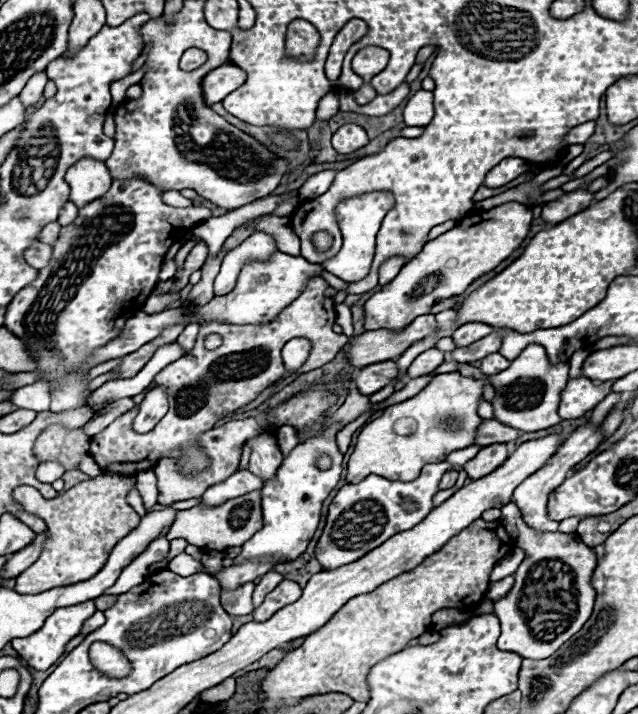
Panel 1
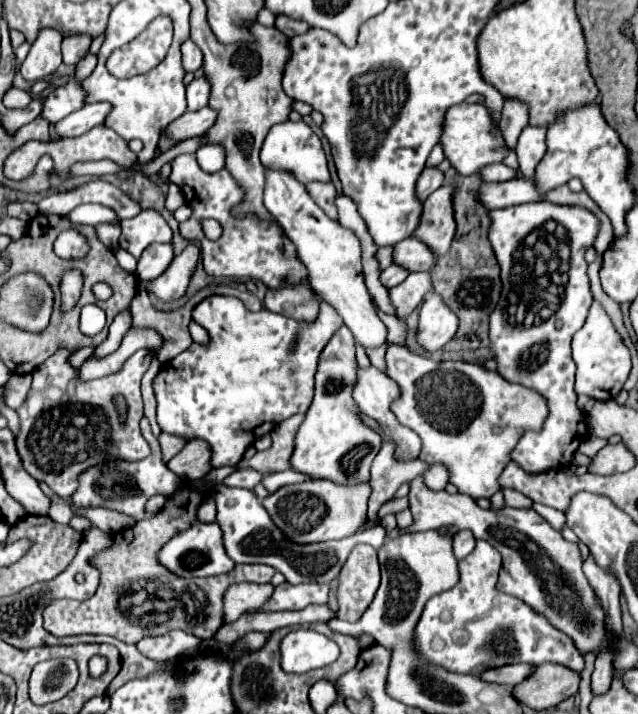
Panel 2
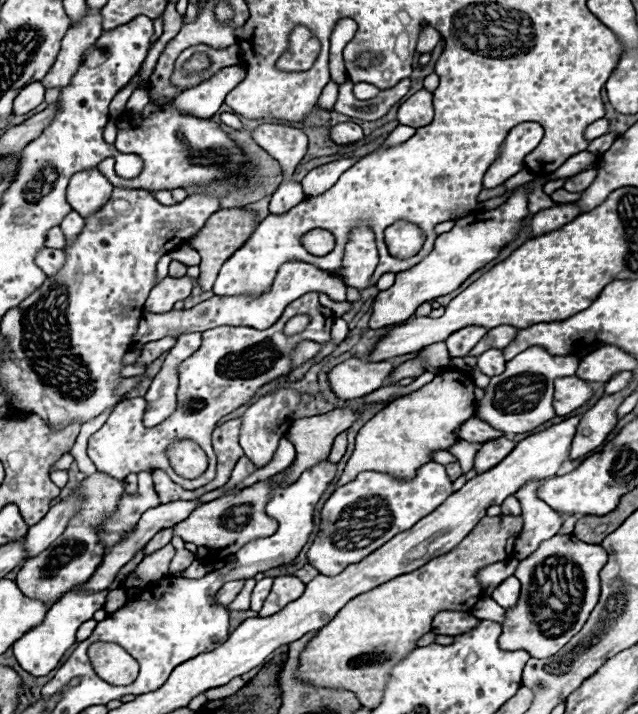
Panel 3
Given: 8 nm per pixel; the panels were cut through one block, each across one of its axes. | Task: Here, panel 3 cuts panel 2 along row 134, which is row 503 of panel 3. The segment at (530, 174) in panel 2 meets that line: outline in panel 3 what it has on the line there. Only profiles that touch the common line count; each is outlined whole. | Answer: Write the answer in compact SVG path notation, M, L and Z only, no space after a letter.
M530 480L516 492L516 498L520 500L520 506L522 506L522 518L524 518L524 528L514 546L514 556L518 560L528 558L540 546L540 542L558 534L562 526L560 514L548 508L548 504L544 504L536 494L542 484L544 480Z

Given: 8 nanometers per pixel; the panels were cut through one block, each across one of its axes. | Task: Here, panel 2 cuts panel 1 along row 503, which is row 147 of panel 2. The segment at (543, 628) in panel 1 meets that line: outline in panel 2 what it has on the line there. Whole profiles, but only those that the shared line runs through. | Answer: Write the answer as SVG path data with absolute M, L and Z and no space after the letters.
M504 98L504 108L502 108L502 122L500 130L504 134L504 140L508 142L508 148L514 150L516 138L522 130L529 124L528 105L514 98Z

